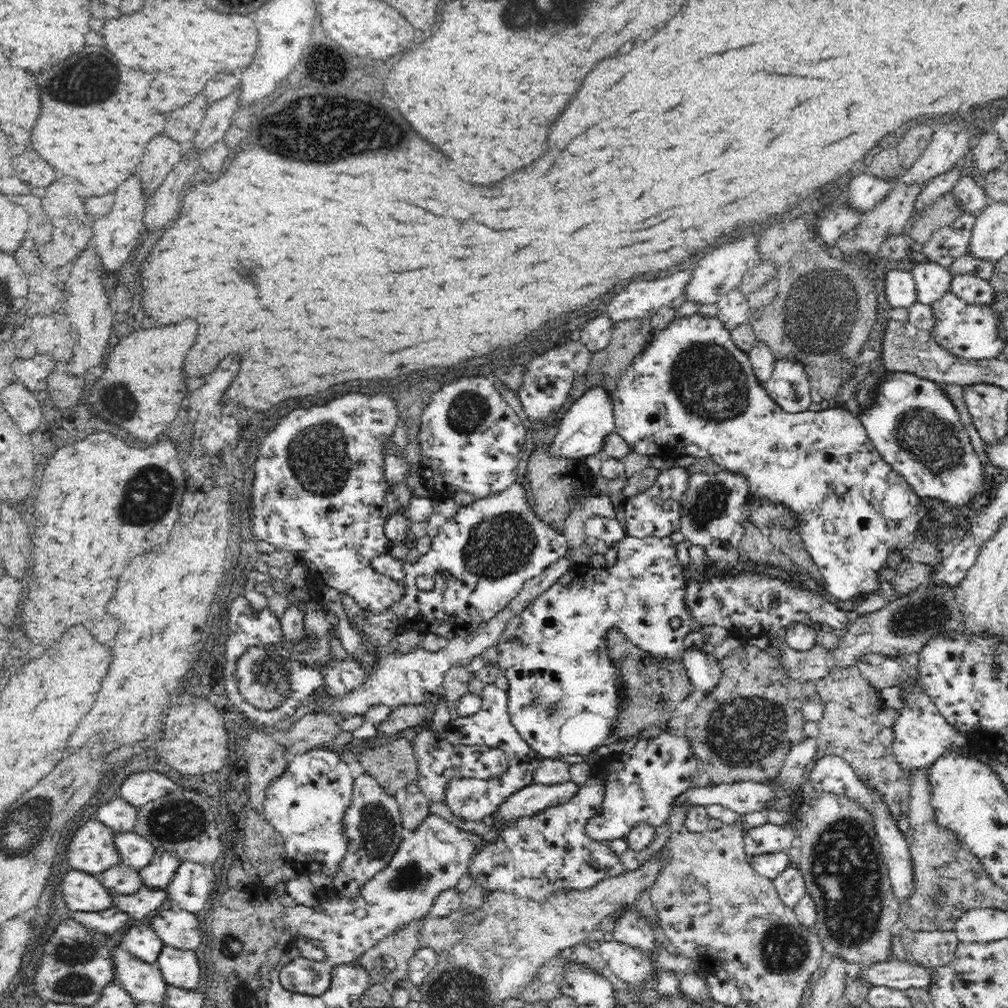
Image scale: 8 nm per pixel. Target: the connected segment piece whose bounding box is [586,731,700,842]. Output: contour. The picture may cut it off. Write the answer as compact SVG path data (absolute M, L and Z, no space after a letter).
M668 731L653 739L640 739L628 753L606 756L603 762L592 768L592 773L596 769L608 768L609 784L604 800L599 812L586 825L590 837L608 842L626 838L640 821L648 822L654 828L668 822L668 815L673 809L670 802L678 793L694 786L694 776L700 770L686 737L674 737Z

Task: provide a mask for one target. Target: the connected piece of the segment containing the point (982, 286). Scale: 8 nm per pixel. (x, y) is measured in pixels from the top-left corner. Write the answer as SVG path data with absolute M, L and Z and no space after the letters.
M953 272L950 278L949 290L962 297L970 304L986 304L994 302L996 291L993 286L983 278L968 272Z

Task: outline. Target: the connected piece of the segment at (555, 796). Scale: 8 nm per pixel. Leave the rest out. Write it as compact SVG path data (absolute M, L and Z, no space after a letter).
M559 781L558 784L542 784L533 782L512 795L492 816L520 817L523 813L538 812L540 809L566 804L578 794L580 786L569 781Z

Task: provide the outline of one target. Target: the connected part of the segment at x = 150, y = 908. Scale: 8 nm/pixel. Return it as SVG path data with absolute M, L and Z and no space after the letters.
M140 886L136 893L130 895L112 895L112 907L126 914L131 919L149 918L167 900L163 890L154 892L148 887Z

